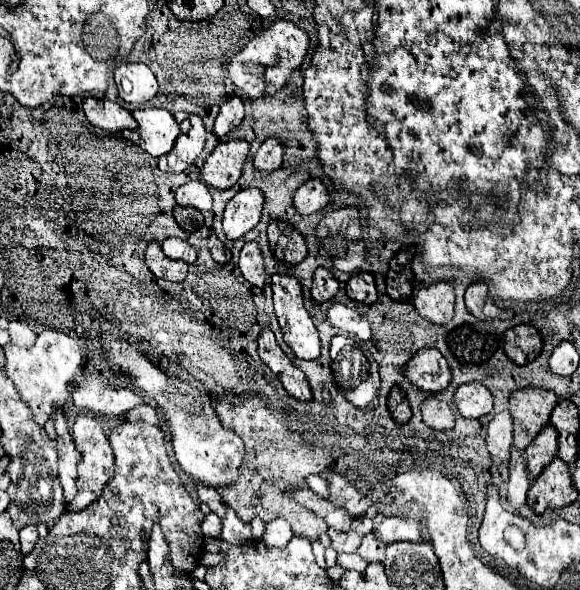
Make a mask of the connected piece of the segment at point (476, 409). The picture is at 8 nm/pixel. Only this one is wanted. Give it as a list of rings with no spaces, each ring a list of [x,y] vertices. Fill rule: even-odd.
[[[466,383],[456,389],[454,405],[464,419],[478,419],[492,411],[492,393],[482,383]]]

